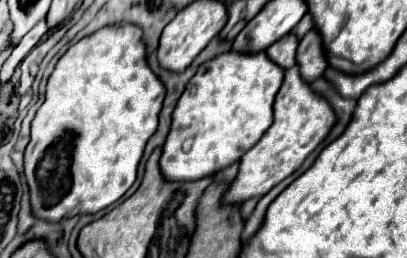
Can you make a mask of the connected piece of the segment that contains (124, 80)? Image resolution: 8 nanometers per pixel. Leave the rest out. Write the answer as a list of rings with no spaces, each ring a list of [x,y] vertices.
[[[103,27],[71,45],[49,77],[45,103],[37,109],[31,123],[31,141],[25,149],[25,177],[35,217],[43,221],[63,221],[63,217],[97,213],[123,197],[135,183],[143,149],[157,129],[163,97],[165,87],[145,61],[139,27]]]

